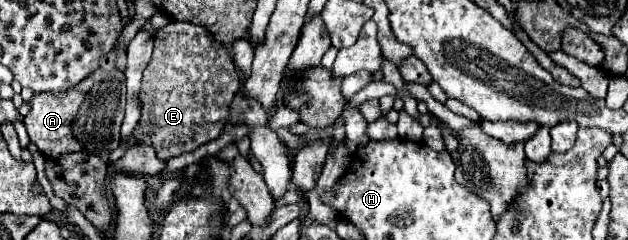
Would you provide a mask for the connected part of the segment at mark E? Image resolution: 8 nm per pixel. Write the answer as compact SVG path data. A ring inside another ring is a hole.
M169 22L157 32L153 58L143 72L139 92L143 110L141 124L137 126L139 142L153 146L159 160L193 152L223 132L229 120L229 106L239 88L233 58L223 44L215 42L201 26ZM149 114L153 114L153 118L149 118Z

